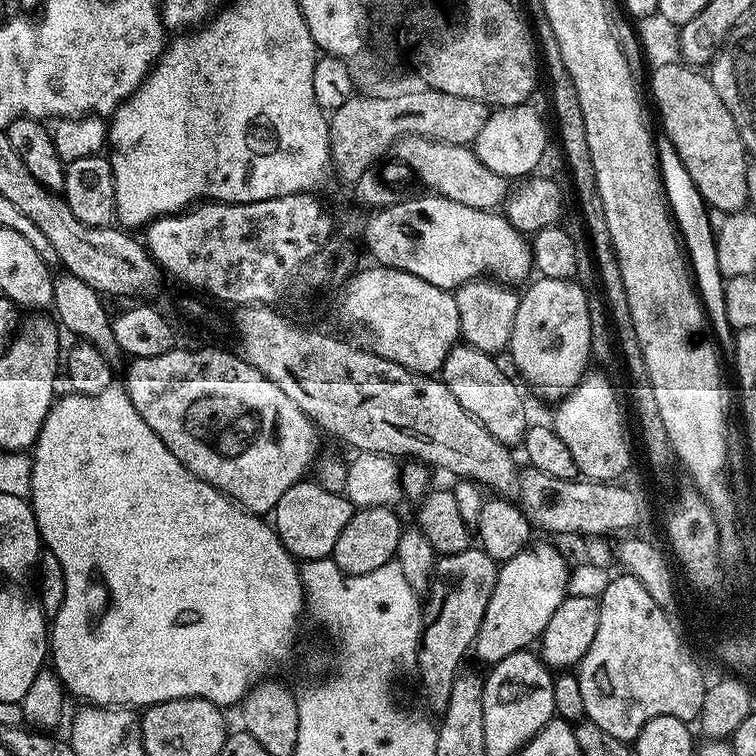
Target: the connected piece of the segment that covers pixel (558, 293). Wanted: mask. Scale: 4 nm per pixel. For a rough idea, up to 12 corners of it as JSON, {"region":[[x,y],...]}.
{"region":[[540,276],[510,353],[525,385],[563,398],[592,360],[589,293]]}

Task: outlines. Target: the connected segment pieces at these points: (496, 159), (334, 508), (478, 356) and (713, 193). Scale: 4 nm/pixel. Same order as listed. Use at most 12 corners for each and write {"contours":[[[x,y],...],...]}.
{"contours":[[[531,103],[495,109],[474,154],[498,176],[524,178],[550,128]],[[300,480],[274,509],[297,561],[327,560],[354,505]],[[463,342],[442,379],[498,442],[523,445],[521,385]],[[651,69],[662,132],[708,208],[748,208],[744,151],[711,79]]]}

